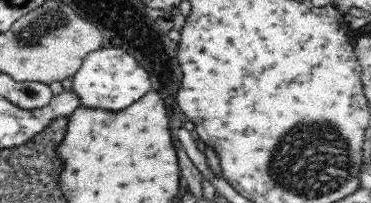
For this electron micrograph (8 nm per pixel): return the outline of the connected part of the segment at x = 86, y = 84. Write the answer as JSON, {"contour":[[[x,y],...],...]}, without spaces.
{"contour":[[[102,47],[100,50],[89,52],[84,58],[81,68],[75,72],[71,80],[70,92],[76,96],[78,106],[81,108],[117,112],[151,91],[149,84],[151,84],[149,76],[135,58],[117,48]]]}

